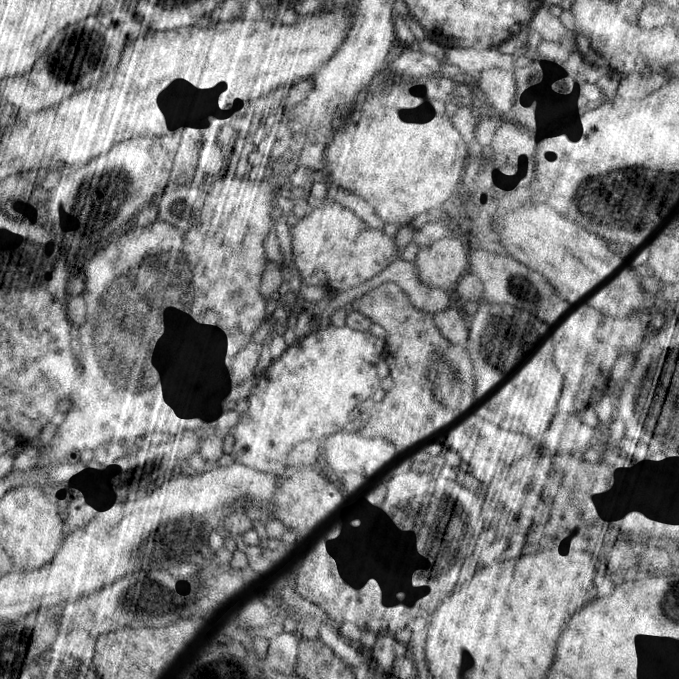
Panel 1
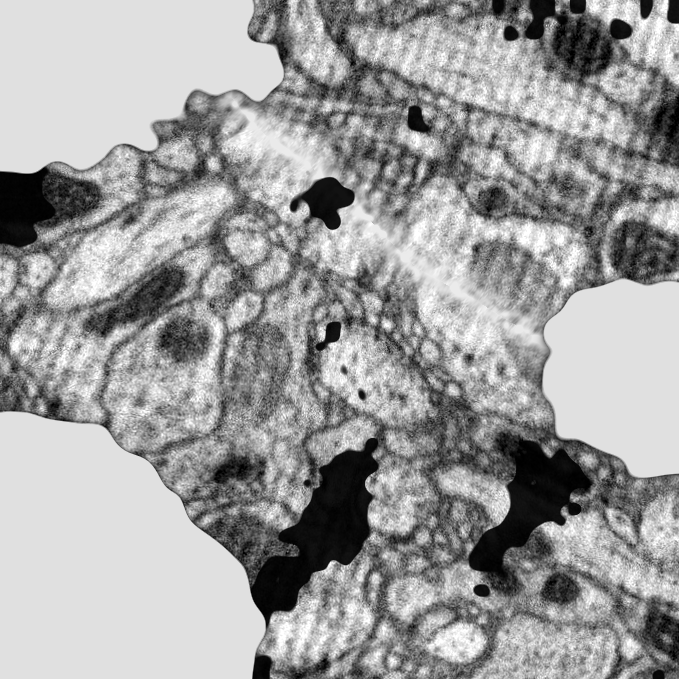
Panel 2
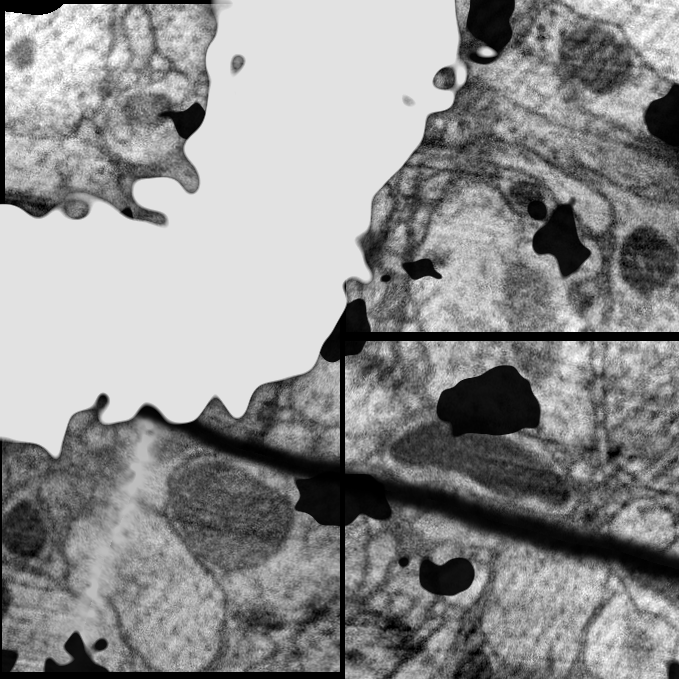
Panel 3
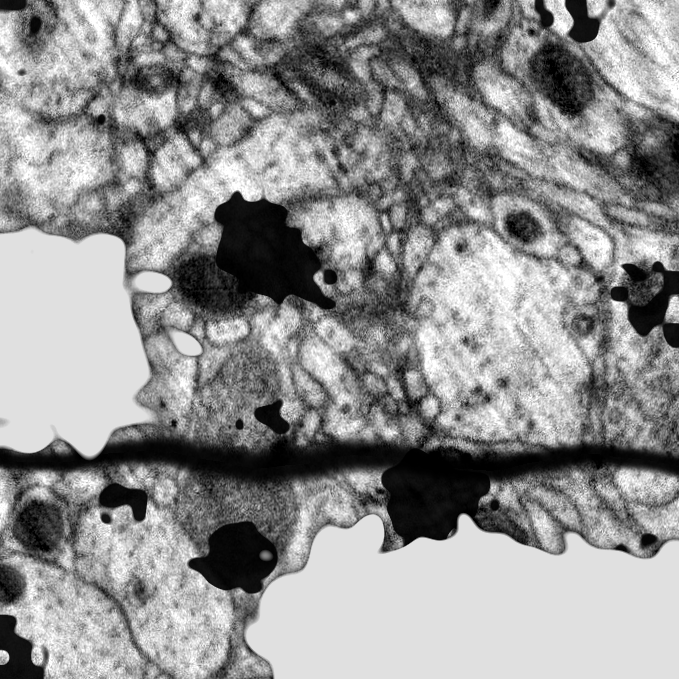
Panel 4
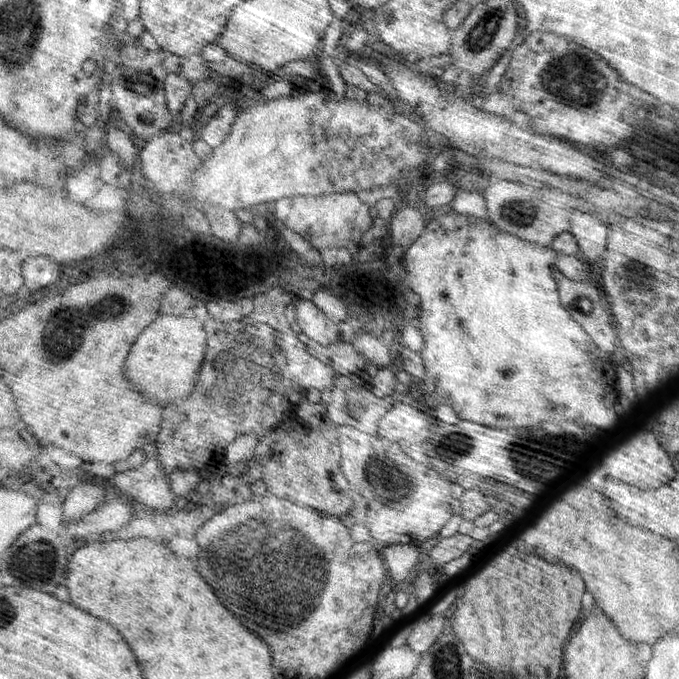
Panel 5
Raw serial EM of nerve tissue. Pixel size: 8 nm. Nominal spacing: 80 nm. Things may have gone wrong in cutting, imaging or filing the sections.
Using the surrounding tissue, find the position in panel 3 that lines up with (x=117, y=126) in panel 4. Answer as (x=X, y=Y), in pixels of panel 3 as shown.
(x=110, y=152)

